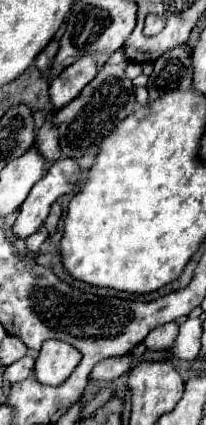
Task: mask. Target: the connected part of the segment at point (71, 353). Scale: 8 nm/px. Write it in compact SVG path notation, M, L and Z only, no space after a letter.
M47 340L41 346L39 358L35 360L35 378L43 384L57 386L69 378L75 366L81 362L79 350L67 342Z

